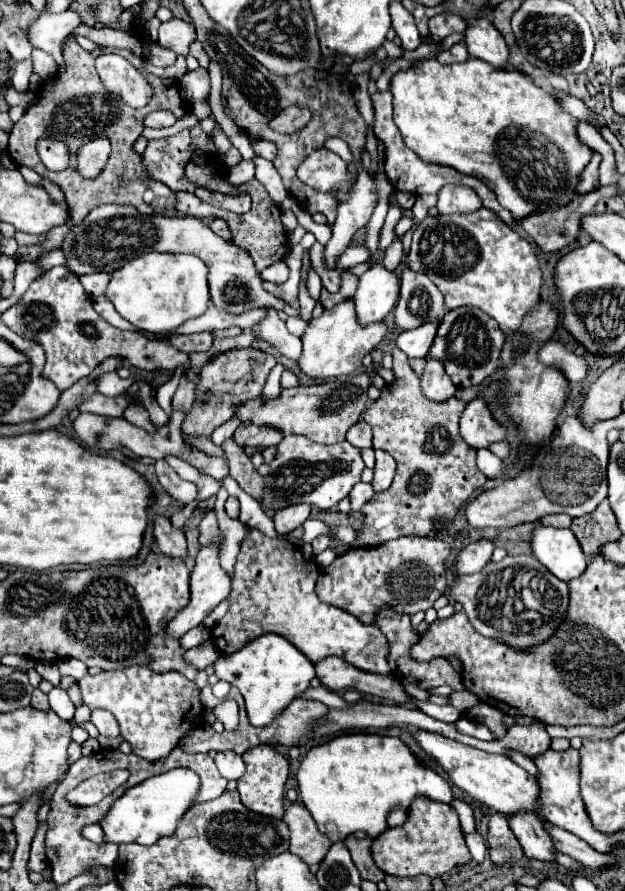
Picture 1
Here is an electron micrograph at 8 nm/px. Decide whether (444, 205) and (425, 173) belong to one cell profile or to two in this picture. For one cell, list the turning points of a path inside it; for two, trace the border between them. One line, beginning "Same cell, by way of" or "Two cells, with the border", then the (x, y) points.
Two cells, with the border (438, 195), (440, 190), (448, 184), (467, 186), (472, 188), (480, 197), (483, 207)

